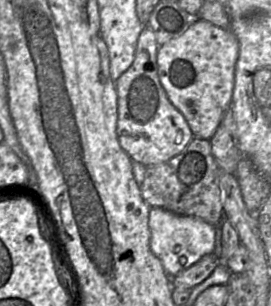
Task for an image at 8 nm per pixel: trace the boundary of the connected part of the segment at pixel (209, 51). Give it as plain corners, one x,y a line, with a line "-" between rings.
195,18
180,37
158,49
157,64
161,85
171,103
183,114
194,137
210,140
221,123
225,112
232,106
235,85
235,67
239,57
239,42
230,29
223,29
200,18

